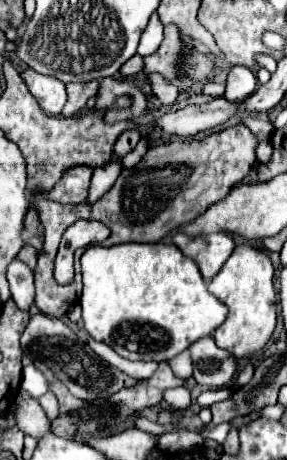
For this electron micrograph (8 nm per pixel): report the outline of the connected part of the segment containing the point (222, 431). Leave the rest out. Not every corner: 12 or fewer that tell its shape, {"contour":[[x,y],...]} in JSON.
{"contour":[[229,422],[215,426],[203,438],[223,444],[231,428]]}

